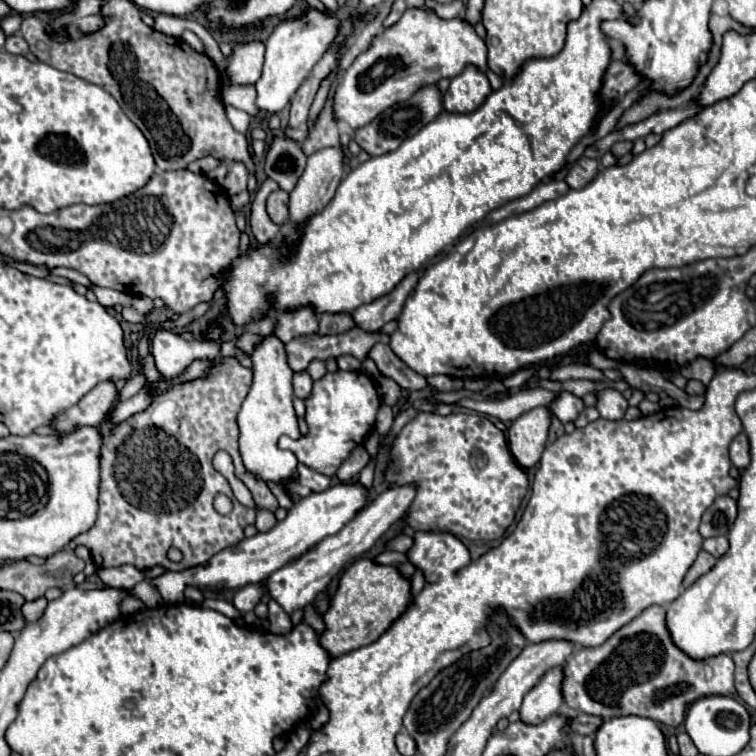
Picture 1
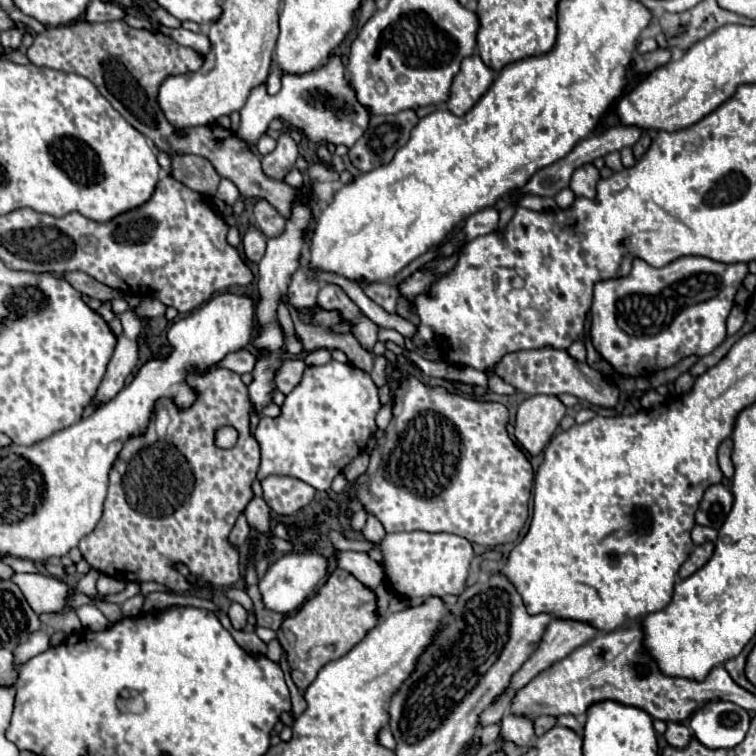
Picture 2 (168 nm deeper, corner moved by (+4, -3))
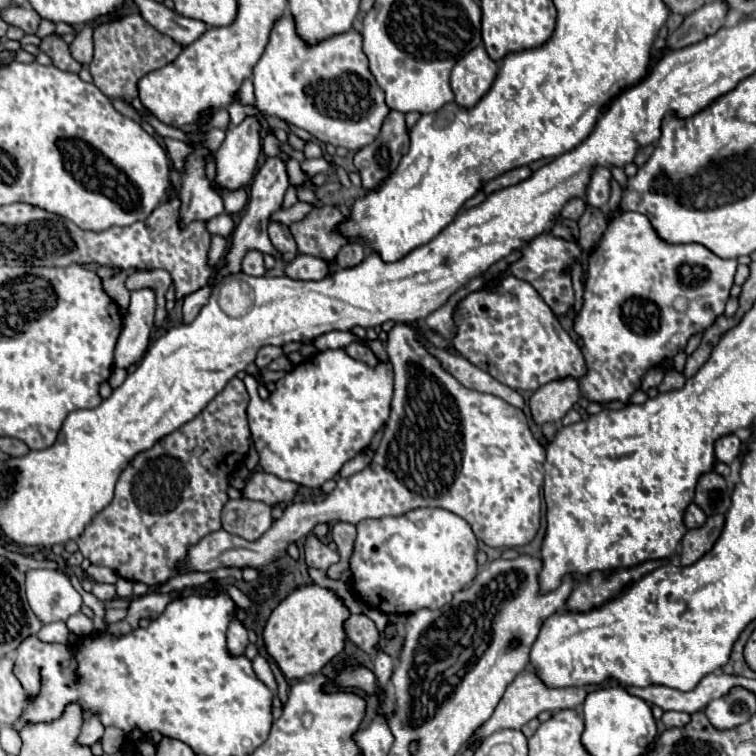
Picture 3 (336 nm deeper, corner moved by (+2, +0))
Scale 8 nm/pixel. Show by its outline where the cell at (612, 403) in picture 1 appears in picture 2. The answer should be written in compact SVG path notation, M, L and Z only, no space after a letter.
M535 348L531 352L511 352L495 364L493 372L511 384L515 390L525 392L529 396L533 394L573 394L581 400L587 400L589 404L611 408L619 402L619 388L607 380L601 372L591 368L587 362L577 362L567 354L567 350L561 348Z

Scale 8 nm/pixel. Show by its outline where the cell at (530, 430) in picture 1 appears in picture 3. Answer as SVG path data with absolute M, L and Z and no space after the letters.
M573 379L551 381L549 385L543 385L529 399L533 423L537 425L559 423L563 415L577 403L579 397L581 397L579 383Z

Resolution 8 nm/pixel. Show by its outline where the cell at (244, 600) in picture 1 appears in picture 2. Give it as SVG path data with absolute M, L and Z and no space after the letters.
M231 604L229 606L229 620L231 620L231 626L235 628L235 630L243 630L243 626L247 624L247 610L241 606L241 604Z

